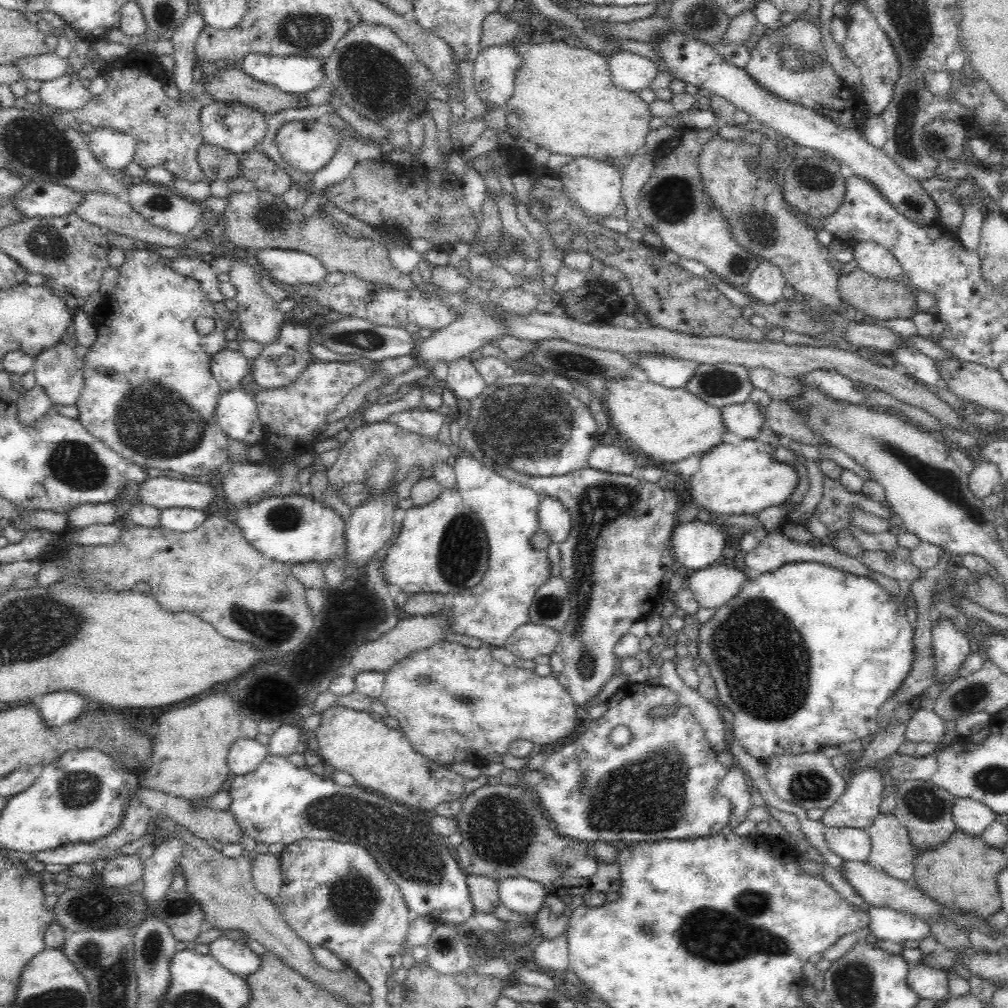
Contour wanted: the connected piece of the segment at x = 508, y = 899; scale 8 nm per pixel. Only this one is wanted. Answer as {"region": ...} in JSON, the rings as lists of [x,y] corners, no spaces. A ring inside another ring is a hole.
{"region":[[[508,877],[497,881],[497,900],[506,908],[527,916],[535,916],[542,899],[548,894],[538,882],[523,877]]]}

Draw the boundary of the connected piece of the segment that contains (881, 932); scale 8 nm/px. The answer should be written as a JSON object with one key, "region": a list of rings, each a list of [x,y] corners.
{"region":[[[879,906],[868,907],[868,930],[871,940],[890,940],[902,945],[908,940],[922,940],[931,936],[930,925],[917,916],[908,916]]]}

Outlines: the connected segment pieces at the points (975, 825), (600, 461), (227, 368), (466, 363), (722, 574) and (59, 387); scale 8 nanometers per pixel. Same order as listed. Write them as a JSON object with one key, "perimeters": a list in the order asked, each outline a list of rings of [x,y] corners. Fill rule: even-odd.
{"perimeters":[[[[955,798],[951,813],[957,828],[971,837],[981,836],[992,821],[998,820],[994,810],[971,798]]],[[[606,439],[590,451],[588,466],[604,472],[631,475],[636,466],[641,463],[640,460],[632,455],[624,454],[616,446],[608,446],[604,442]]],[[[222,349],[210,357],[209,369],[223,391],[239,387],[240,379],[247,374],[249,359],[240,351]]],[[[469,356],[448,364],[447,380],[444,386],[462,402],[471,402],[487,388],[483,378],[473,367],[473,361]]],[[[716,564],[714,568],[698,569],[698,572],[690,574],[685,587],[690,590],[699,608],[718,609],[740,592],[749,574],[745,569]]],[[[66,340],[40,352],[33,369],[37,384],[49,394],[51,404],[75,404],[84,383],[83,359],[76,357]]]]}

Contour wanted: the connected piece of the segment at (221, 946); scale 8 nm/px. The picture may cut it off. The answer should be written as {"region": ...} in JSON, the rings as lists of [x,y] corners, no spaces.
{"region":[[[225,934],[209,944],[209,955],[226,970],[240,977],[260,966],[259,955]]]}

